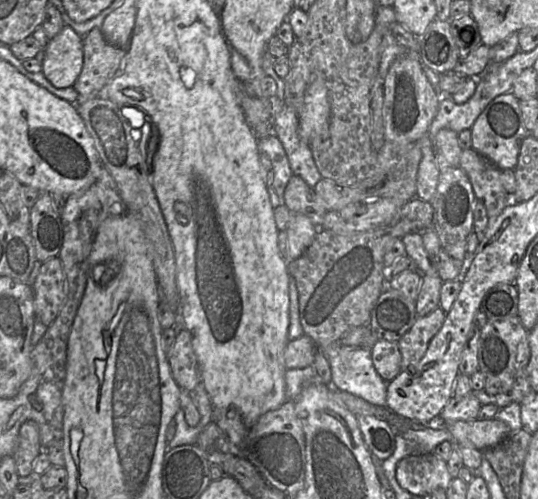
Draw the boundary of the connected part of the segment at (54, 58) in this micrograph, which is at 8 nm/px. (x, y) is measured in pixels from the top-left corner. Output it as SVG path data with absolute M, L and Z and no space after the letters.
M72 27L64 28L45 47L42 73L57 88L71 87L83 68L83 37Z

